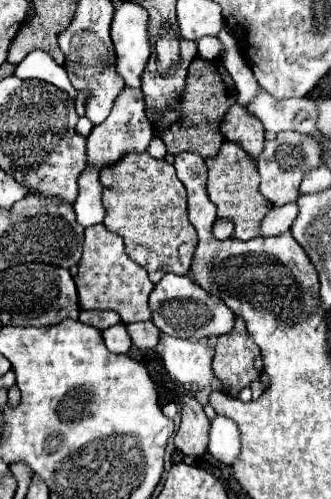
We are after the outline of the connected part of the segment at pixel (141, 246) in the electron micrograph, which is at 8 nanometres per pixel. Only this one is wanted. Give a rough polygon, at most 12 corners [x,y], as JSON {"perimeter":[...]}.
{"perimeter":[[173,165],[101,169],[103,225],[153,283],[185,275],[197,231]]}

